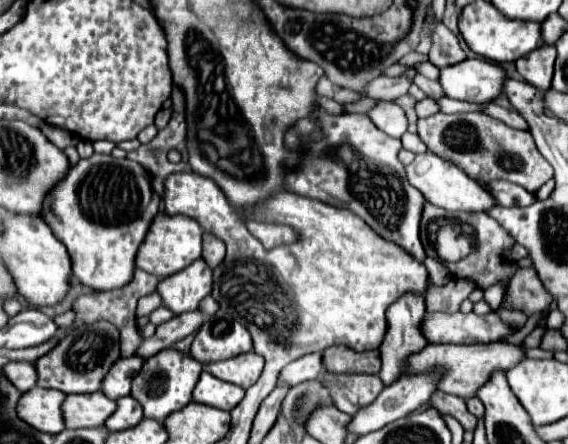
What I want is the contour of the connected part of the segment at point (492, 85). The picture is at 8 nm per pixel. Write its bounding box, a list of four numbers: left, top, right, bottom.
[439,58,505,102]

